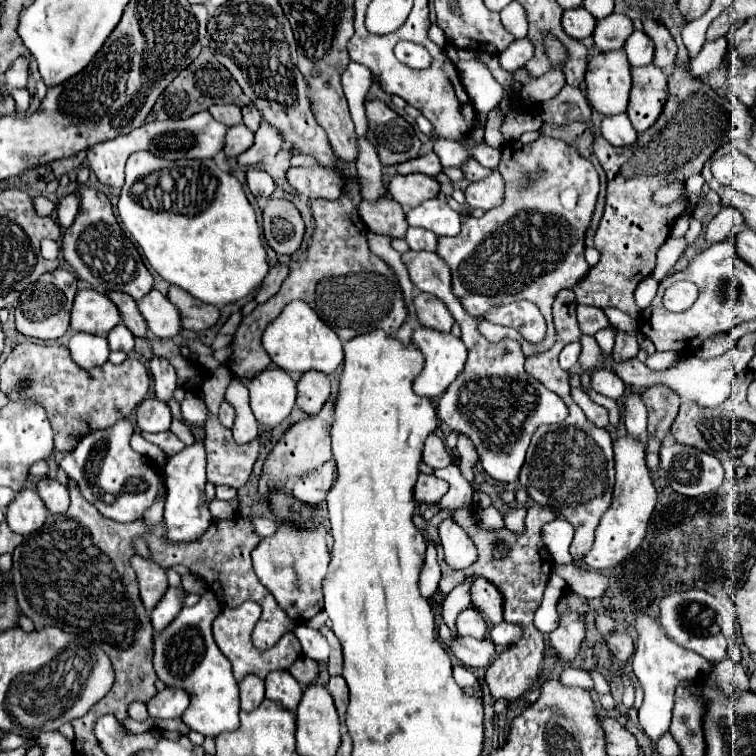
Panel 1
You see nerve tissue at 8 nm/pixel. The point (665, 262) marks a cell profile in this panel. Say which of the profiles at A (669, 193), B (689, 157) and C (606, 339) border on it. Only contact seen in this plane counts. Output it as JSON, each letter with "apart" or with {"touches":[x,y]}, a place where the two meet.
{"A":"apart","B":{"touches":[656,254]},"C":"apart"}

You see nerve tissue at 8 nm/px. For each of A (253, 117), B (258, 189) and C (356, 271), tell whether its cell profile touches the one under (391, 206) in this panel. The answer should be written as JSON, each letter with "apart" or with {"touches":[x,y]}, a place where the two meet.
{"A":"apart","B":"apart","C":{"touches":[361,218]}}

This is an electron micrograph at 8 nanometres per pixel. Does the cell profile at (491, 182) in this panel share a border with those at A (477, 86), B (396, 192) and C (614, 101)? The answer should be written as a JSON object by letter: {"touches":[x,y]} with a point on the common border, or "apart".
{"A":"apart","B":"apart","C":"apart"}

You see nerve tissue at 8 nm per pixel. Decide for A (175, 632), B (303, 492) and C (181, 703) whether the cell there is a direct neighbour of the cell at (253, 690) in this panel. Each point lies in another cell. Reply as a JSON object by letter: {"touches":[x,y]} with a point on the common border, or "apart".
{"A":{"touches":[238,697]},"B":"apart","C":"apart"}

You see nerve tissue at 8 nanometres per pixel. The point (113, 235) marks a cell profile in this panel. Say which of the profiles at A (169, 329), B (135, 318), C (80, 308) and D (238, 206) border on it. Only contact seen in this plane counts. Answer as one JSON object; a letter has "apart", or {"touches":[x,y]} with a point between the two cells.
{"A":{"touches":[145,295]},"B":{"touches":[125,293]},"C":{"touches":[95,289]},"D":{"touches":[122,227]}}

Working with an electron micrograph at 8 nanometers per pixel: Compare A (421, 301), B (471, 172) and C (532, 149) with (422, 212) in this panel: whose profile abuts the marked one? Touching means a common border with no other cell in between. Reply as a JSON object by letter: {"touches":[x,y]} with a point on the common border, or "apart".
{"A":"apart","B":"apart","C":{"touches":[459,230]}}

